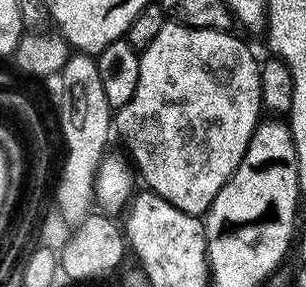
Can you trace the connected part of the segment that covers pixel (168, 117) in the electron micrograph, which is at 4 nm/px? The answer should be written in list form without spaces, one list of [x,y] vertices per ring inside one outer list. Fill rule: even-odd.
[[[165,20],[162,31],[154,38],[154,43],[146,47],[140,54],[140,66],[138,67],[138,83],[134,90],[133,98],[114,113],[114,133],[124,140],[128,148],[127,156],[131,164],[144,176],[145,186],[154,187],[155,192],[165,197],[172,205],[179,205],[183,213],[203,215],[207,213],[210,203],[214,203],[214,195],[222,191],[222,187],[234,175],[238,163],[242,163],[242,155],[246,155],[246,147],[254,135],[257,125],[262,120],[262,106],[260,103],[260,67],[261,62],[256,61],[252,49],[244,41],[235,37],[235,32],[214,31],[213,29],[191,29],[185,25],[179,25],[174,20]]]

